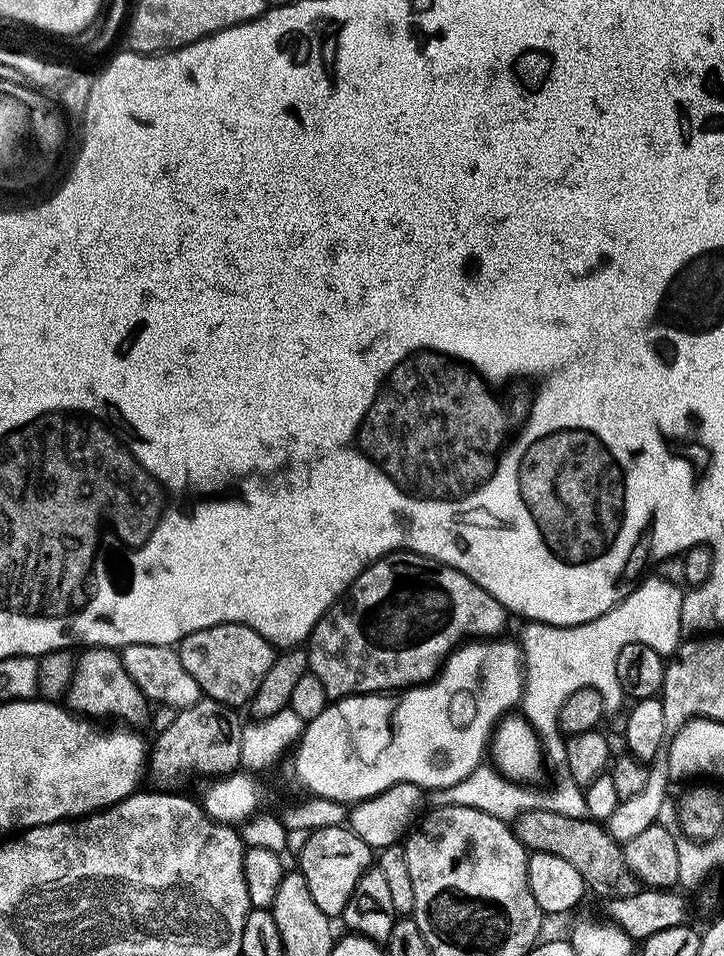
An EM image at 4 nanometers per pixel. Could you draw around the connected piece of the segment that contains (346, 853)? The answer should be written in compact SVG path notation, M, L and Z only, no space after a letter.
M351 827L320 828L309 835L305 848L298 853L298 870L310 882L310 894L318 902L318 910L333 918L343 917L348 904L353 903L360 879L374 864L374 849L352 831Z

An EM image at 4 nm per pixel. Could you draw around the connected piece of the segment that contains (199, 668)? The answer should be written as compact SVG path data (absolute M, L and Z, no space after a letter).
M223 624L198 634L190 634L178 646L182 664L200 684L205 697L213 705L237 710L251 705L260 687L275 672L278 649L262 634L244 624Z

